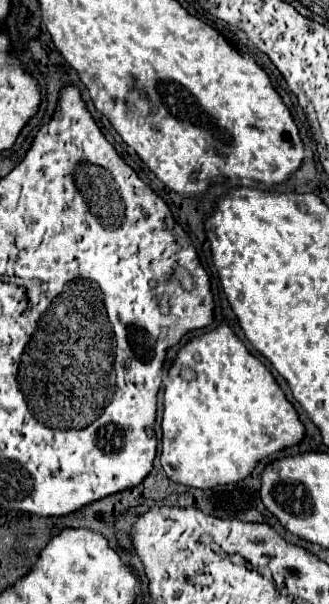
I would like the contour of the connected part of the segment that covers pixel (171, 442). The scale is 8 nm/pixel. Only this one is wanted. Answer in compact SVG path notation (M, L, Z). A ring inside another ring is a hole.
M225 323L209 331L199 331L179 349L169 369L163 399L165 411L161 423L161 467L171 481L183 483L187 487L209 489L245 479L259 459L303 439L303 425L297 417L297 411L287 401L269 369L247 351L243 341Z

